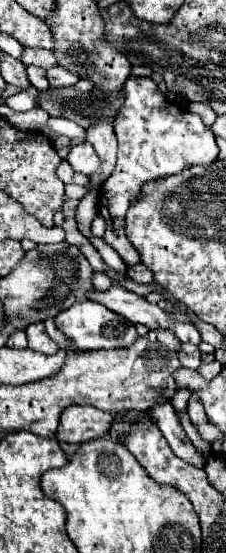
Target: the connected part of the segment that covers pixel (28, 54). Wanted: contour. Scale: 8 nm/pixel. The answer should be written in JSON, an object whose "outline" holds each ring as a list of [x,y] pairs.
{"outline":[[[31,47],[23,49],[23,53],[21,53],[21,61],[23,61],[25,65],[39,65],[39,67],[43,67],[43,69],[49,69],[49,67],[57,65],[53,51],[31,49]]]}

